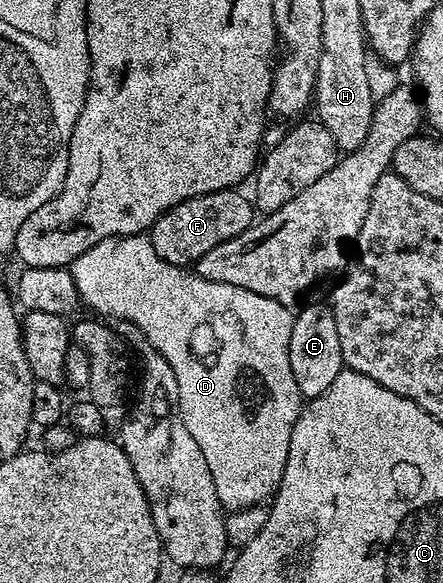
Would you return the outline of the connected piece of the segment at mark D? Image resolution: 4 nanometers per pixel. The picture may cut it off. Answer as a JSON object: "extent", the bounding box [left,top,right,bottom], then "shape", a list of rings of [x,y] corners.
{"extent":[70,235,302,511],"shape":[[[144,235],[106,239],[90,247],[90,251],[86,251],[77,261],[73,261],[70,270],[77,290],[80,292],[80,299],[92,302],[97,309],[103,309],[106,313],[117,313],[120,317],[128,317],[132,321],[139,322],[145,332],[150,333],[150,337],[166,353],[168,353],[168,343],[172,343],[172,335],[176,333],[176,339],[174,339],[176,355],[170,353],[170,357],[174,361],[172,373],[178,379],[180,417],[186,423],[186,431],[194,435],[194,443],[198,443],[202,455],[206,455],[206,467],[210,467],[210,475],[214,479],[214,491],[218,491],[218,499],[228,511],[265,504],[280,487],[280,480],[284,474],[286,459],[290,451],[290,435],[294,431],[294,423],[302,408],[298,382],[294,380],[294,371],[290,371],[290,331],[292,330],[293,310],[272,298],[254,294],[253,291],[248,291],[243,287],[230,286],[224,282],[208,282],[195,271],[166,263],[166,259],[162,259],[158,251],[154,251],[151,240]]]}

